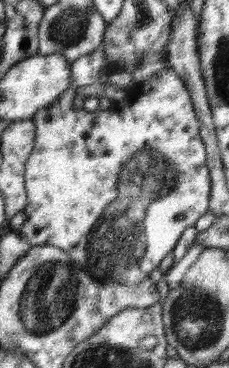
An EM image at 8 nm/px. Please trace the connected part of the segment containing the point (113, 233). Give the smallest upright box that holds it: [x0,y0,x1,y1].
[17,68,211,286]

